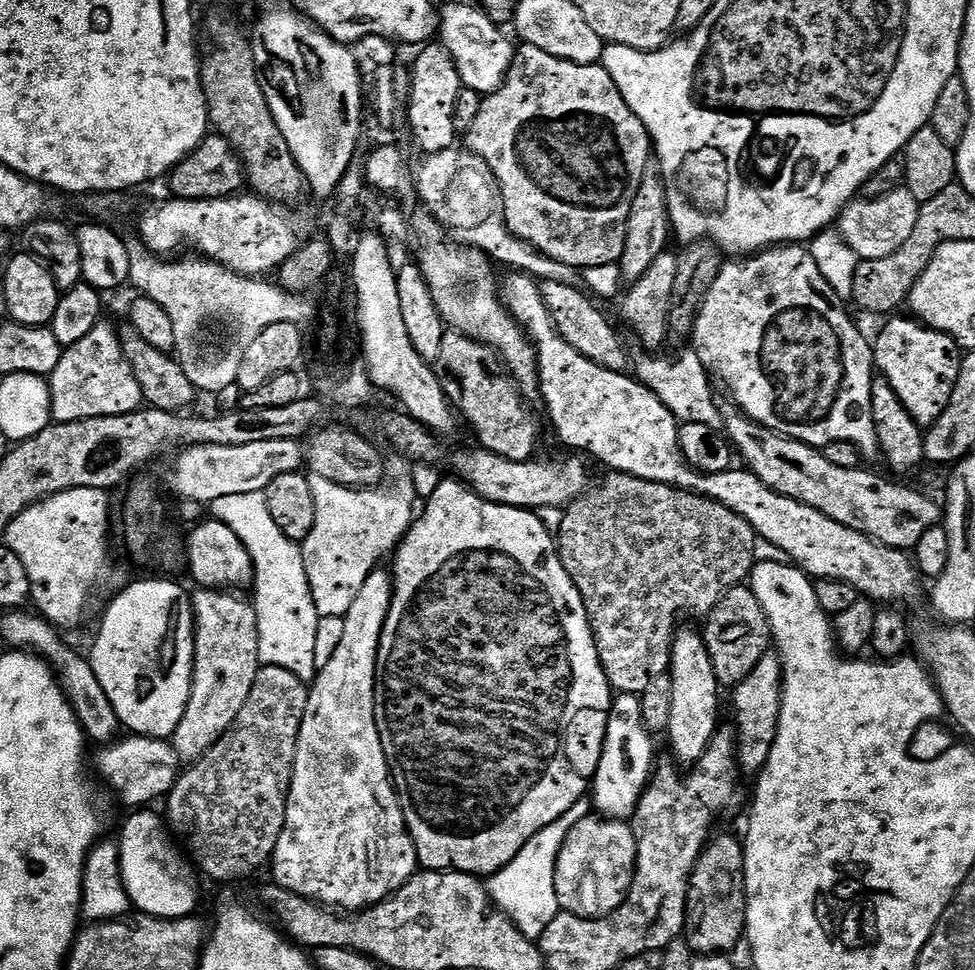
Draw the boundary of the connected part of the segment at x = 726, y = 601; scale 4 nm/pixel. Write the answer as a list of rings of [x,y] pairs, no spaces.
[[[748,586],[729,588],[728,593],[713,606],[703,624],[704,645],[714,666],[716,681],[721,686],[740,684],[770,651],[771,644],[768,643],[774,640],[766,614]]]

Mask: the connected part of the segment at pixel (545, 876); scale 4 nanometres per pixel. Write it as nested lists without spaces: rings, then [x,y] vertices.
[[[573,810],[561,820],[550,822],[550,826],[538,830],[538,834],[534,834],[534,838],[530,838],[530,842],[526,842],[526,846],[522,846],[522,850],[514,854],[512,861],[502,866],[502,870],[487,877],[486,887],[493,904],[511,918],[514,926],[522,930],[527,940],[539,941],[546,926],[550,926],[550,922],[554,922],[554,918],[562,910],[554,886],[556,863],[562,850],[562,842],[566,842],[566,834],[581,818],[581,813]]]

